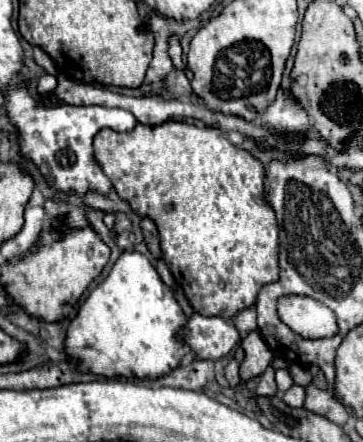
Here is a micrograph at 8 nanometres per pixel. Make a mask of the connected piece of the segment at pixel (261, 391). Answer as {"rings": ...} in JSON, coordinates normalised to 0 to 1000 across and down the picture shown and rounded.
{"rings":[[[741,828],[730,842],[725,842],[725,851],[713,855],[713,869],[708,869],[708,882],[702,882],[702,891],[708,896],[769,896],[774,887],[758,878],[758,837]]]}

